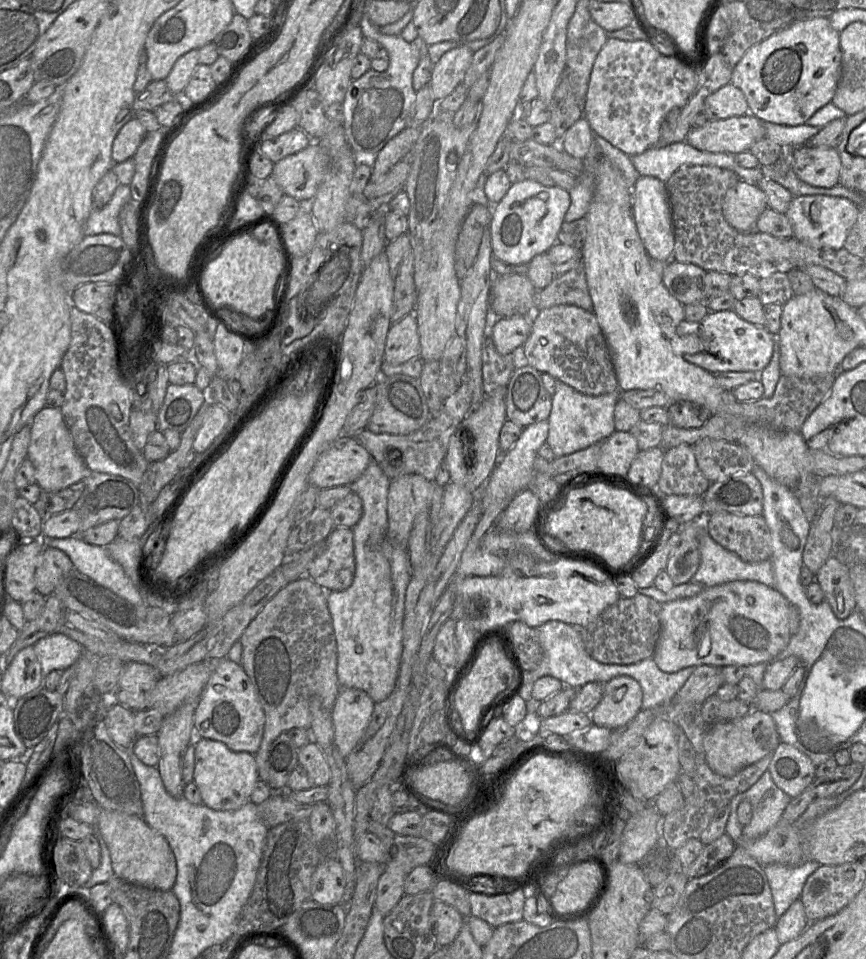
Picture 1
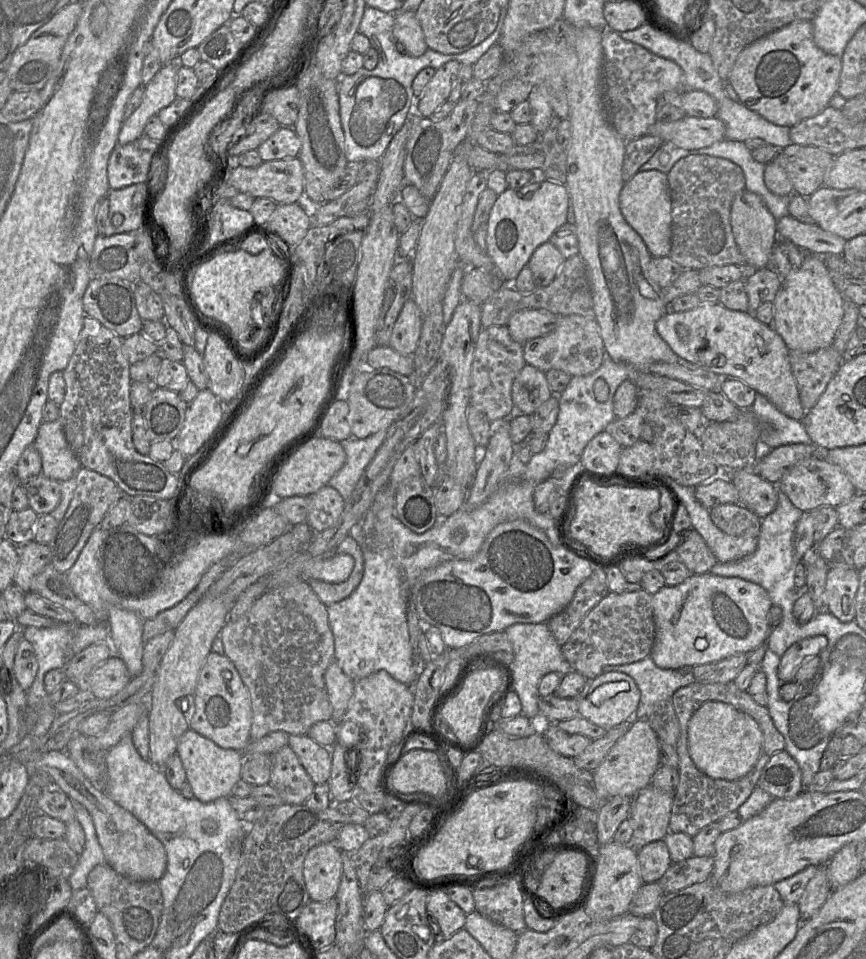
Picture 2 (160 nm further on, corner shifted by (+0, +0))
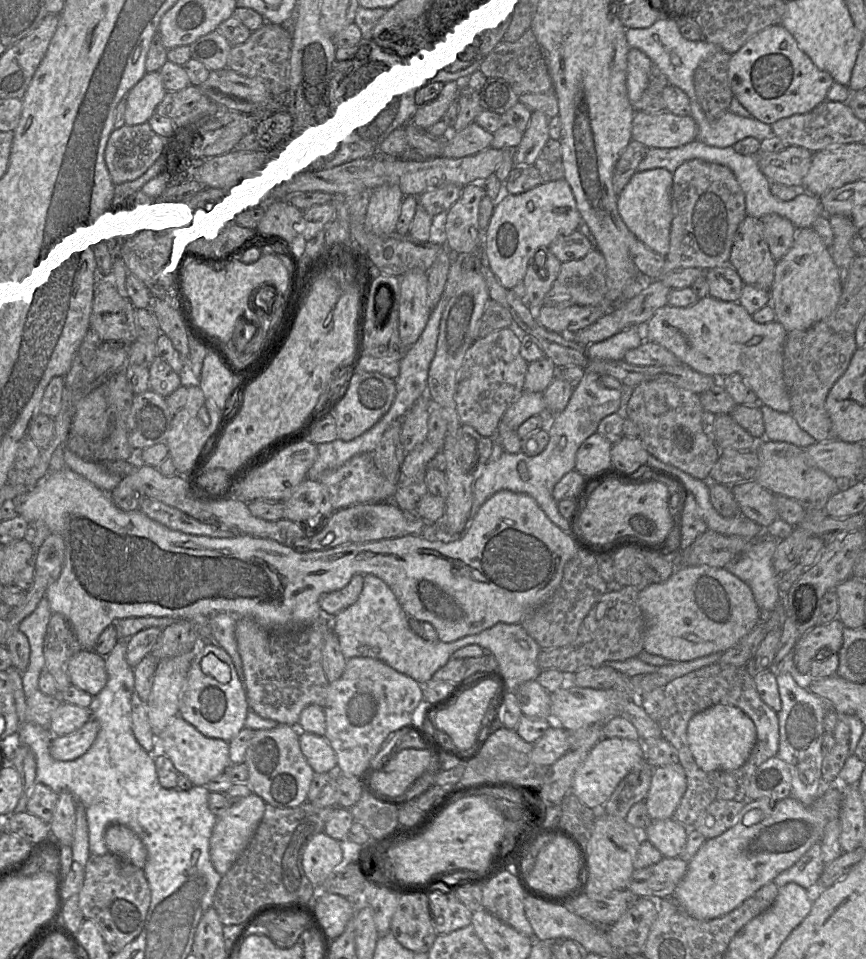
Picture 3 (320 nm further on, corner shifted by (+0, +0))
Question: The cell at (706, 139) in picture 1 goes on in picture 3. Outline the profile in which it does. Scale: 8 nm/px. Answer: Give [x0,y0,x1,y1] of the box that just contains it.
[632,111,698,148]

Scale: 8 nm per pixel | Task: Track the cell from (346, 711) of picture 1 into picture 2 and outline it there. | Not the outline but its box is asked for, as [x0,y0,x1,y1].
[324,660,354,724]

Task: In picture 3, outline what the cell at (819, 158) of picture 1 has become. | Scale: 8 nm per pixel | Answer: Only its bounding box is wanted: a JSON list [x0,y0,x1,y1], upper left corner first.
[758,146,814,187]

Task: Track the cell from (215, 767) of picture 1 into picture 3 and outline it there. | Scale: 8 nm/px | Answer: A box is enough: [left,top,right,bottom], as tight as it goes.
[156,715,232,786]

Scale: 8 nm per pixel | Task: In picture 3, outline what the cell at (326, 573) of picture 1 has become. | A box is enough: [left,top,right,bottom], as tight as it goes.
[320,574,364,618]

